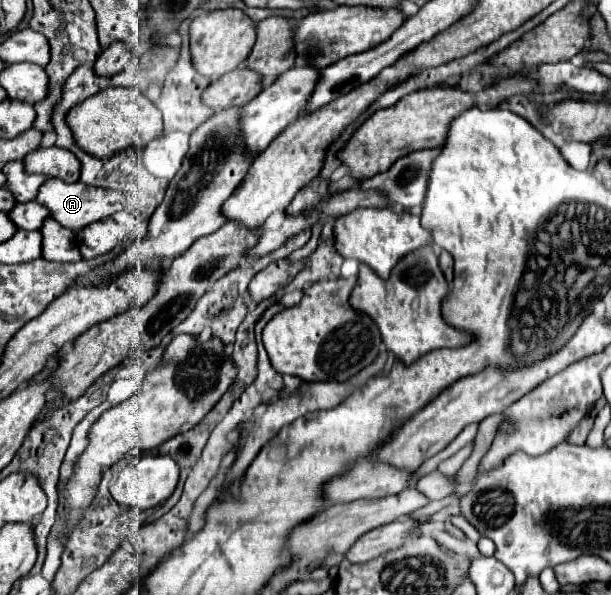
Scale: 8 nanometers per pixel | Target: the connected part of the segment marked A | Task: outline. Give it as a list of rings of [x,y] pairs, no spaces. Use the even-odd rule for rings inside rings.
[[[49,178],[41,188],[39,188],[39,194],[35,198],[39,204],[43,204],[51,216],[65,228],[69,230],[79,230],[91,222],[97,222],[97,220],[103,220],[107,216],[113,216],[115,212],[123,210],[125,206],[125,196],[119,194],[119,192],[113,192],[113,190],[105,190],[105,188],[95,188],[95,186],[87,186],[83,182],[73,182],[73,184],[67,184],[59,178]]]

